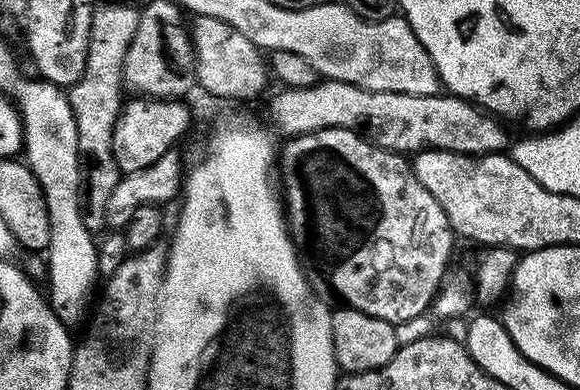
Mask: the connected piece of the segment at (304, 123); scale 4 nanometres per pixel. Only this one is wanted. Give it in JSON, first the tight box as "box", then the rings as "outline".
{"box":[270,78,511,156],"outline":[[[325,78],[307,88],[283,87],[278,91],[282,92],[276,93],[270,104],[270,120],[286,138],[303,136],[321,128],[352,128],[390,152],[417,154],[439,148],[442,152],[459,152],[465,156],[502,152],[505,144],[511,143],[507,125],[499,117],[483,112],[477,104],[458,96],[369,92],[348,82]]]}

